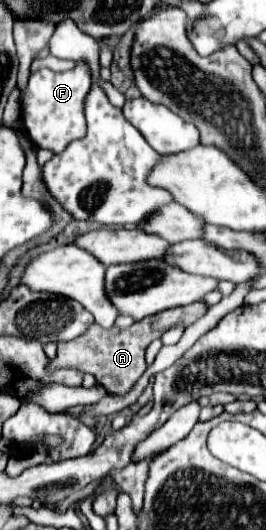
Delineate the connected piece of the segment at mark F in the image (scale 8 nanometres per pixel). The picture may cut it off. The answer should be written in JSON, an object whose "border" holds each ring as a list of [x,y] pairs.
{"border":[[[82,58],[72,70],[54,72],[50,68],[40,68],[32,72],[30,82],[22,94],[22,130],[34,140],[38,148],[48,148],[54,154],[62,152],[72,140],[78,140],[86,134],[84,120],[84,96],[90,90],[90,68]]]}

